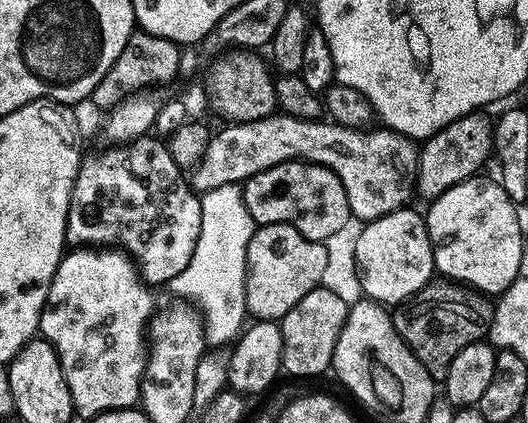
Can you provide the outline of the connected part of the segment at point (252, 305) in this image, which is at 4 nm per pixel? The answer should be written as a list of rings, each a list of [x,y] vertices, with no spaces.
[[[263,224],[254,231],[245,259],[245,307],[250,317],[279,322],[312,288],[318,287],[326,269],[327,250],[319,240],[309,240],[289,224]]]

